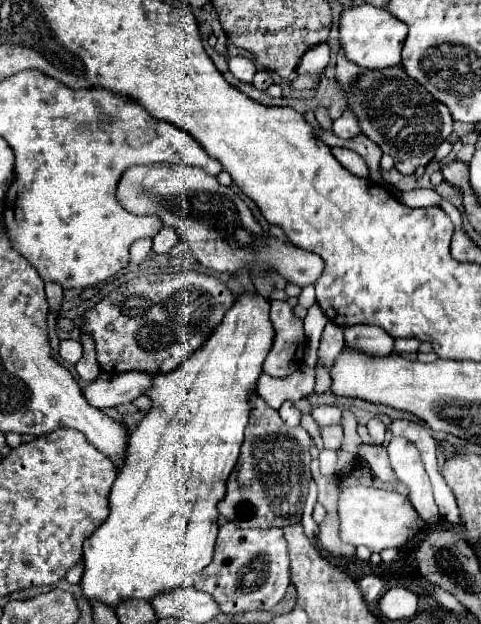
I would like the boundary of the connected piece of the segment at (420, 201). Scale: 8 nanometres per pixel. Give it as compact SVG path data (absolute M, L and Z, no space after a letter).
M414 189L403 192L401 201L411 208L438 206L442 197L433 189Z

